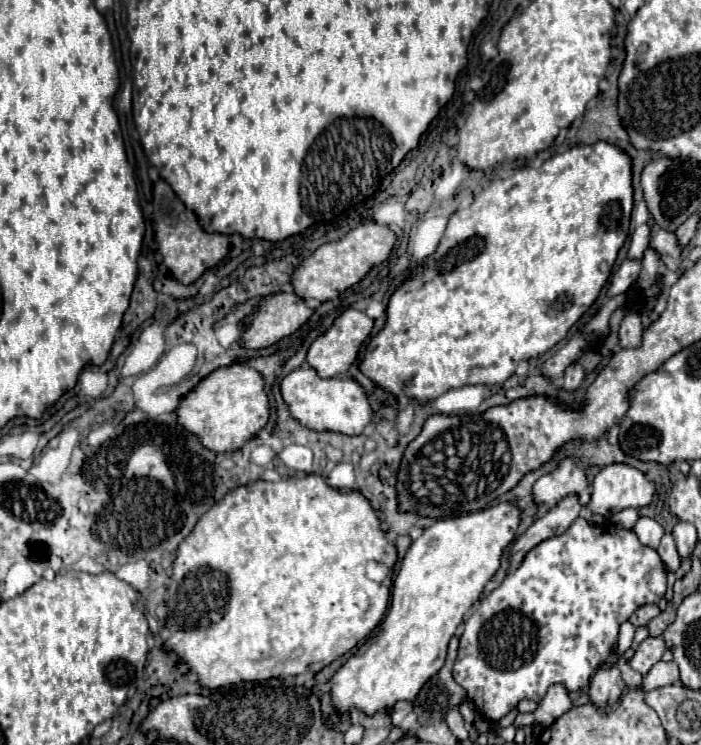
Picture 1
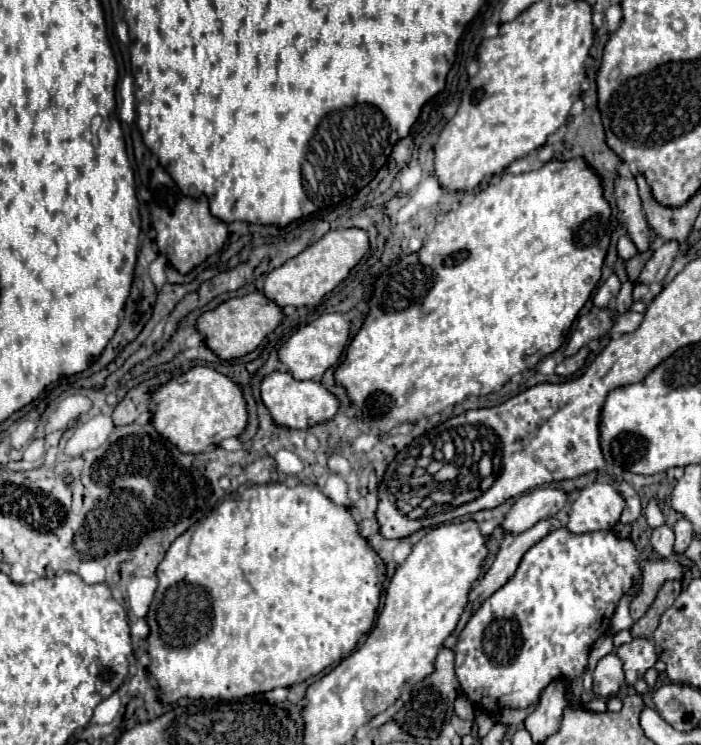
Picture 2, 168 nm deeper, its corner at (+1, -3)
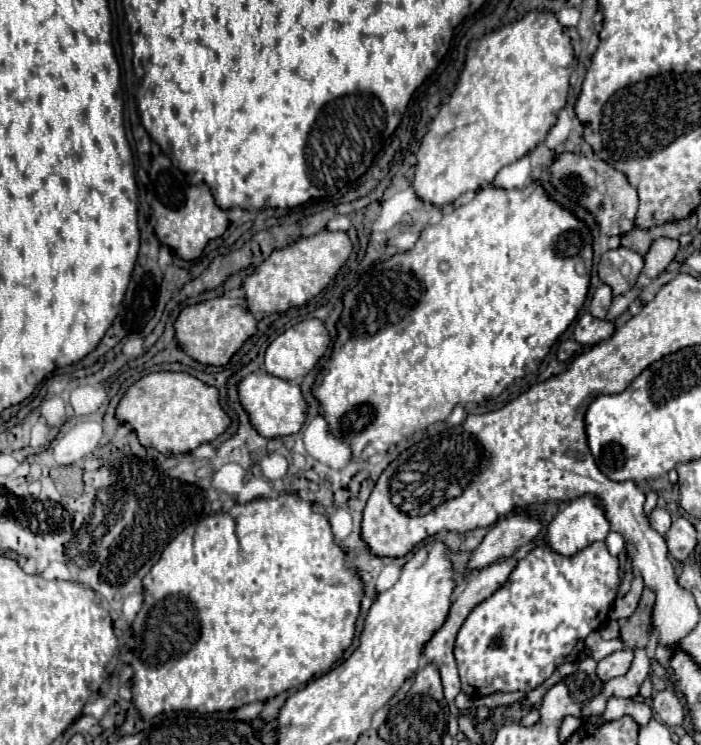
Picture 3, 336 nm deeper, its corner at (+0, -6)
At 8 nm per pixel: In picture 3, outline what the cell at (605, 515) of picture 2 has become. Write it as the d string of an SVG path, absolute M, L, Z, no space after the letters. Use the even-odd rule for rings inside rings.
M581 496L571 500L547 526L547 544L561 556L573 556L593 542L605 540L609 534L609 522L603 508L593 496Z

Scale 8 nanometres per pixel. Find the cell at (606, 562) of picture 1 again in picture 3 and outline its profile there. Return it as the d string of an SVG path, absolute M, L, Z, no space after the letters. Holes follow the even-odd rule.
M595 542L595 544L587 546L585 550L581 550L579 554L575 554L571 558L555 554L547 544L533 548L523 560L517 562L517 566L513 568L513 572L509 574L507 582L501 588L497 588L487 600L483 600L481 604L477 604L471 610L471 614L467 616L467 620L463 622L463 626L459 628L459 634L457 634L457 640L455 640L455 660L457 660L459 676L461 676L461 690L467 696L487 696L487 694L493 694L497 690L501 690L501 692L515 692L515 690L531 692L531 690L535 690L539 684L543 684L553 674L553 670L557 666L561 666L563 662L575 662L575 660L581 658L581 654L585 650L583 640L589 636L589 632L599 630L601 626L607 624L611 604L613 604L615 596L617 596L617 588L619 588L619 560L607 552L605 542Z

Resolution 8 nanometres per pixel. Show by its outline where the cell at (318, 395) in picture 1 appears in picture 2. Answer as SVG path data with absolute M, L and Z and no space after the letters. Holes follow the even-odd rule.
M274 371L262 381L262 401L274 421L290 429L310 429L318 423L332 421L340 409L340 399L320 381L296 381L288 371Z

